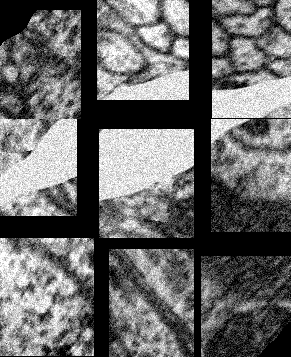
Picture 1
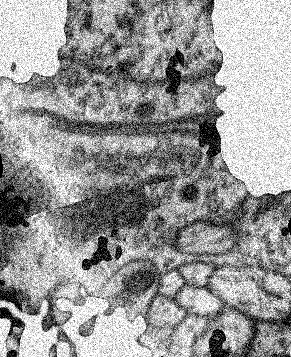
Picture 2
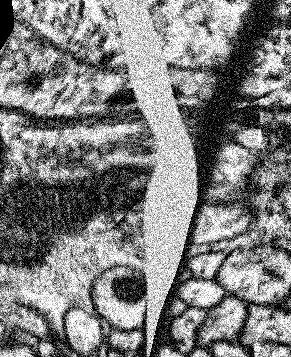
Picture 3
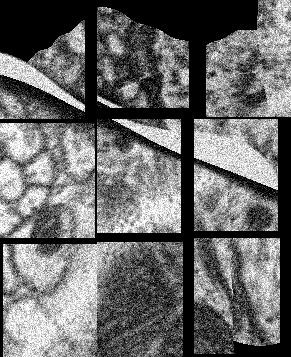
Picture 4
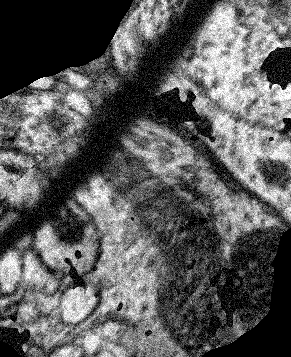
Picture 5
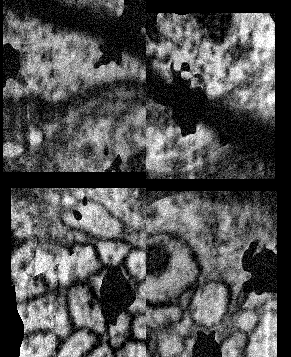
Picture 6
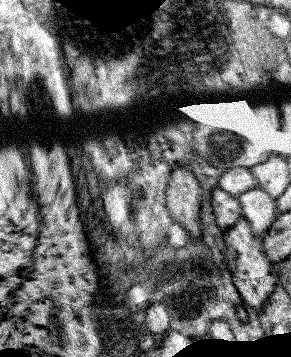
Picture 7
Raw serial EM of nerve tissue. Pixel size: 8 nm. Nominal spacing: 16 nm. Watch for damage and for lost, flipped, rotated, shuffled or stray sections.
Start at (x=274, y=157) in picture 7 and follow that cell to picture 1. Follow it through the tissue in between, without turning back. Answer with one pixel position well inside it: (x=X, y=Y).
(x=249, y=58)

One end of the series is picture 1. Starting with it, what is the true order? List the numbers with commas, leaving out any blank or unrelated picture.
1, 2, 3, 4, 5, 6, 7

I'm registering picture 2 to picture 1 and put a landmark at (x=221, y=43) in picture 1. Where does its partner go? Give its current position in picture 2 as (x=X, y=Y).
(x=187, y=302)

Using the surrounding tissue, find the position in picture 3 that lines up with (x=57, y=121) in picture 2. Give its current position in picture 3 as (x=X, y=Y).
(x=25, y=118)

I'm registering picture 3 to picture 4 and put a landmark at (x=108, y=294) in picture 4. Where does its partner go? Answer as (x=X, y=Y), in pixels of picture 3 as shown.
(x=54, y=233)

